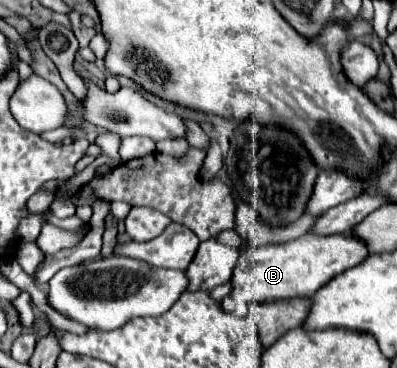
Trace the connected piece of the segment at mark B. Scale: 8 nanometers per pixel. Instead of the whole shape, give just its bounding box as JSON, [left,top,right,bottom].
[231,232,369,308]

